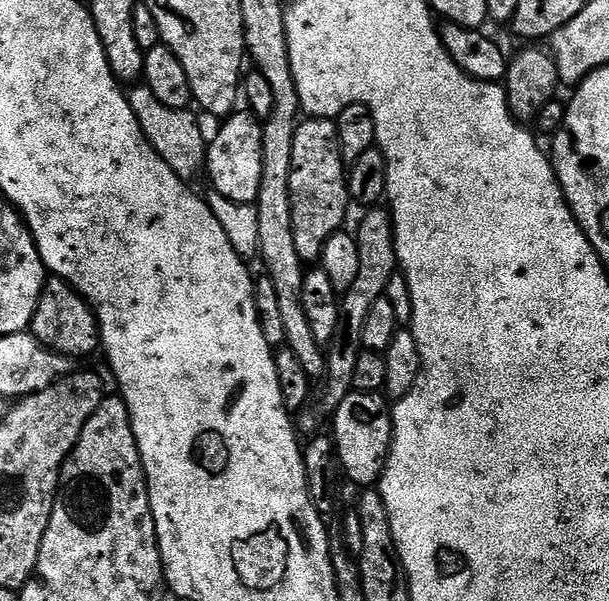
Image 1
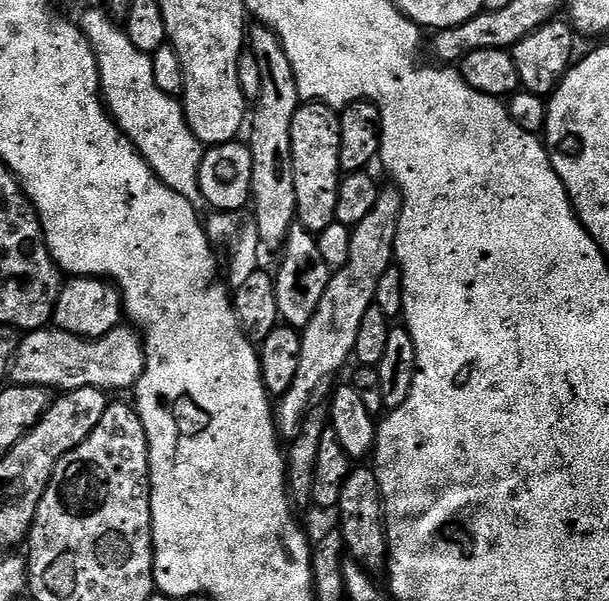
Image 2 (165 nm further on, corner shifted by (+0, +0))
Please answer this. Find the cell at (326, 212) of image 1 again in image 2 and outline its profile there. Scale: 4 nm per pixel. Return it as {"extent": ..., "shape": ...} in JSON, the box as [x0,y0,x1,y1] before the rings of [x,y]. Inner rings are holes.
{"extent":[290,102,342,233],"shape":[[[319,102],[301,103],[300,109],[294,114],[294,122],[290,122],[290,146],[292,147],[292,165],[294,166],[294,194],[296,195],[296,219],[306,230],[319,233],[326,230],[326,226],[337,223],[335,216],[335,206],[338,204],[340,183],[342,181],[342,173],[340,170],[340,159],[338,158],[338,150],[340,149],[340,113],[337,109],[330,107],[328,104]]]}

